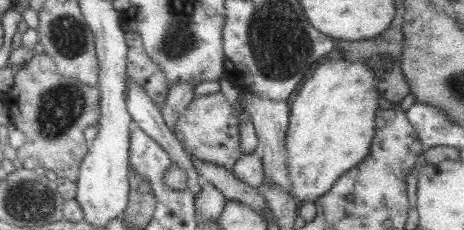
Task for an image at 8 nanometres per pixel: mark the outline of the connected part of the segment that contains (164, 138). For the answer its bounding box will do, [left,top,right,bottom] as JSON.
[126,78,202,199]

